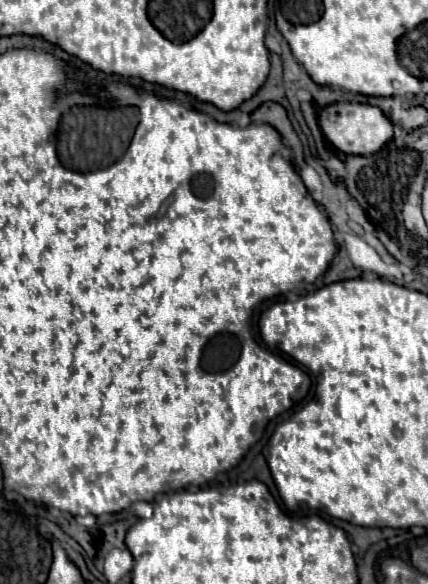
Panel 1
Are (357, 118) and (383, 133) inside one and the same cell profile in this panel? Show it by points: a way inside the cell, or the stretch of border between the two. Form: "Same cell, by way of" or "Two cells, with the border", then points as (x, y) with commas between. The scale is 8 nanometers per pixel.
Same cell, by way of (369, 129)

